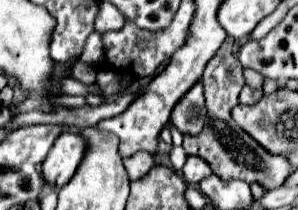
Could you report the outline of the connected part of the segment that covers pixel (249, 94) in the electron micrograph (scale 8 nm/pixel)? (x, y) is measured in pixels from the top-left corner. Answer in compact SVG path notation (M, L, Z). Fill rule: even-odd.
M244 85L242 91L240 91L240 103L244 103L244 105L252 105L252 103L256 103L262 95L264 95L262 89L252 89L252 87Z

